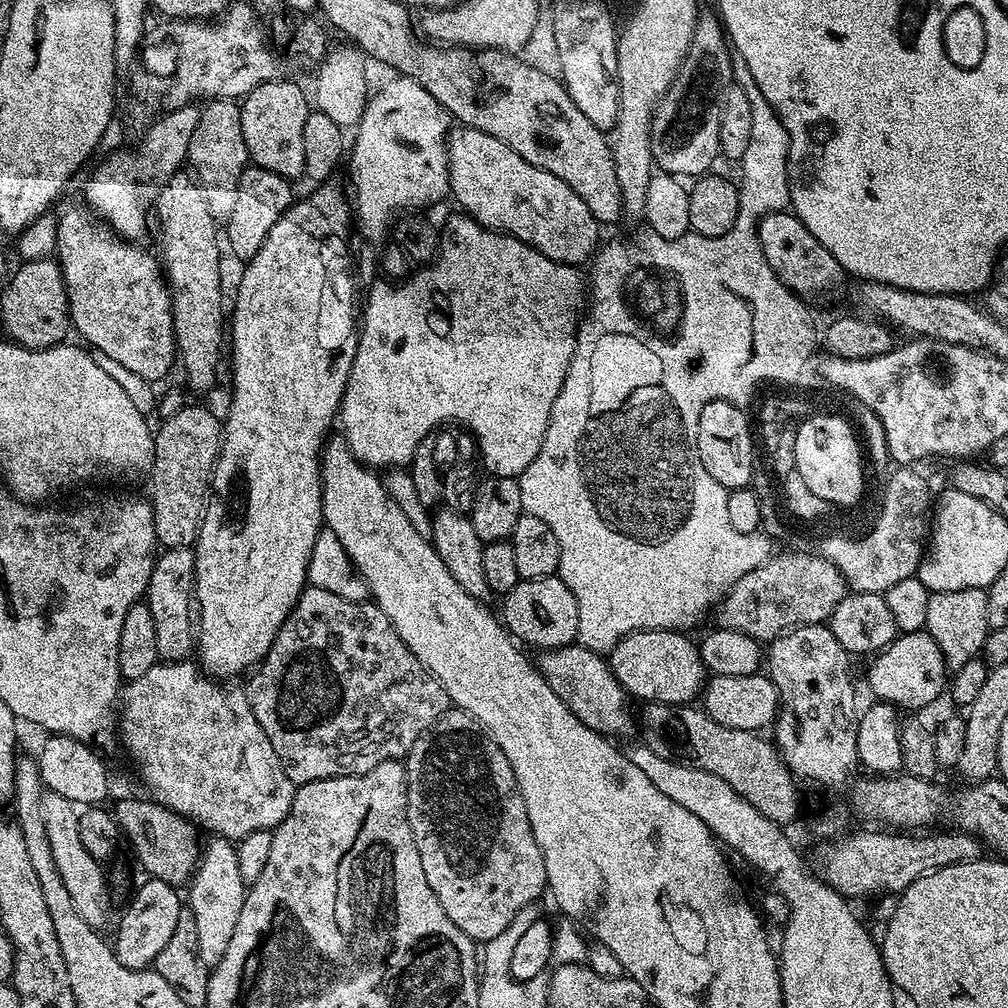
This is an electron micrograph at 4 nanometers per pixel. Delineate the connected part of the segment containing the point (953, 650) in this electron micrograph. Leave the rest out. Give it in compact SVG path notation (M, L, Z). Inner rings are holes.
M966 588L931 593L926 602L924 628L934 638L934 642L938 642L938 650L942 650L944 663L949 669L966 666L966 662L981 655L984 640L990 631L987 591L982 588Z

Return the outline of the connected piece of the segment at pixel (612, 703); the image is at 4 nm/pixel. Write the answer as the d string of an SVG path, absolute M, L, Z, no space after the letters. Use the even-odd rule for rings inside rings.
M579 642L564 644L561 648L550 648L539 653L538 671L544 681L562 698L564 705L590 730L602 736L616 738L619 732L633 727L634 720L628 717L630 697L614 678L612 665L601 653L585 648Z

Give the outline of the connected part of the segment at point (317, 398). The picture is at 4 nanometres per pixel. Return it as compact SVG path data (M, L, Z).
M333 182L321 183L319 187L317 187L320 189L318 189L313 196L308 196L305 200L297 199L295 203L293 203L292 207L285 210L284 216L282 218L278 218L278 222L274 222L274 226L270 226L270 230L266 234L266 240L262 242L262 246L258 250L258 254L254 254L254 258L243 265L244 273L241 274L240 285L236 288L236 301L233 302L232 308L230 304L230 332L232 328L232 401L228 404L228 417L223 417L222 420L222 439L216 453L216 463L213 464L212 471L210 473L210 495L207 497L204 505L204 511L200 517L200 530L196 533L194 541L194 555L196 557L193 568L194 600L198 605L198 631L194 636L194 644L198 649L198 652L200 648L200 660L198 659L199 667L212 678L228 678L224 676L236 676L239 672L244 671L244 673L247 673L253 665L264 659L264 655L270 650L270 646L274 642L274 638L278 634L278 630L286 622L288 615L292 613L292 607L295 606L296 599L298 599L300 593L303 592L306 587L306 581L308 578L308 559L310 558L312 547L314 546L316 536L320 532L322 521L324 519L324 511L322 510L322 502L320 501L320 485L322 483L322 449L325 447L326 437L329 435L329 433L327 434L328 427L330 427L331 424L333 427L334 421L337 419L340 410L340 400L344 396L344 391L348 385L348 375L350 374L352 363L356 357L356 341L358 339L358 300L356 304L357 277L354 275L354 264L352 268L352 260L348 257L347 248L348 220L350 224L350 204L349 201L348 204L344 201L343 190L340 189L338 185L332 183Z

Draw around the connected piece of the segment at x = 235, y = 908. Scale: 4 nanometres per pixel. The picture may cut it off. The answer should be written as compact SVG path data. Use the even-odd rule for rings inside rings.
M212 838L203 845L202 859L199 861L190 881L192 888L192 912L196 915L194 935L199 947L222 950L230 946L230 938L234 934L234 926L238 922L238 914L244 905L246 881L240 874L236 861L236 849L233 841L223 838Z

